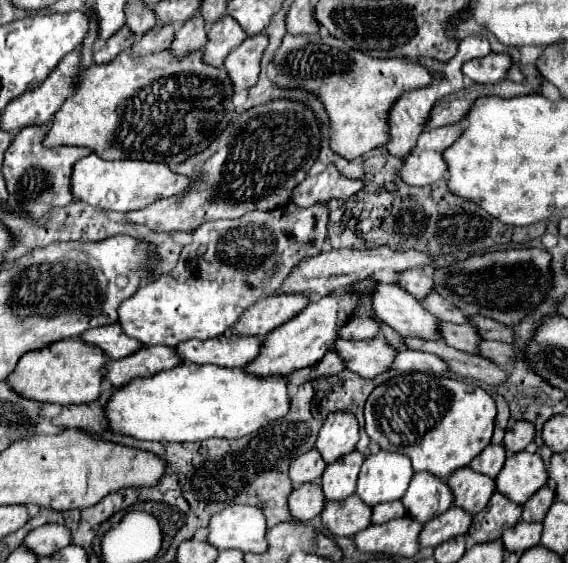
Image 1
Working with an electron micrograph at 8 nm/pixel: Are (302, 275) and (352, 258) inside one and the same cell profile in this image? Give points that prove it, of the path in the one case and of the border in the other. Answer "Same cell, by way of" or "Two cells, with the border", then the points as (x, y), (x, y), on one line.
Same cell, by way of (328, 268)

